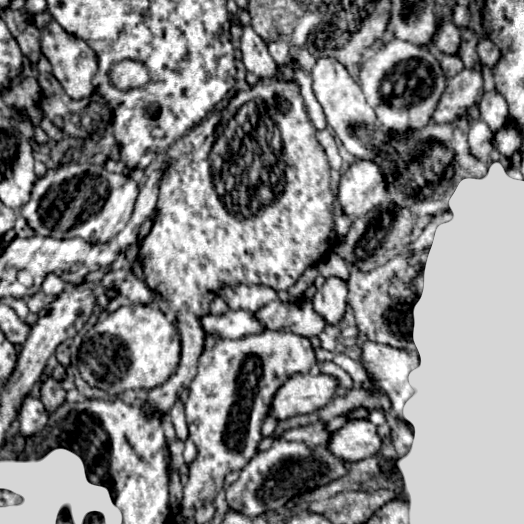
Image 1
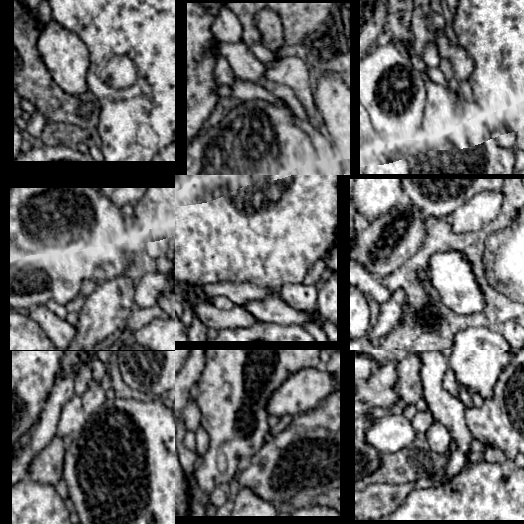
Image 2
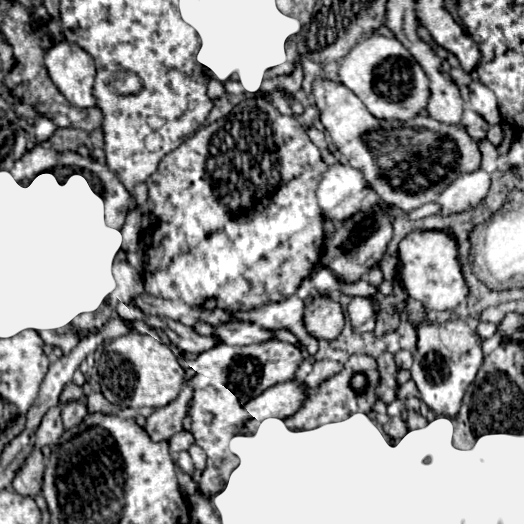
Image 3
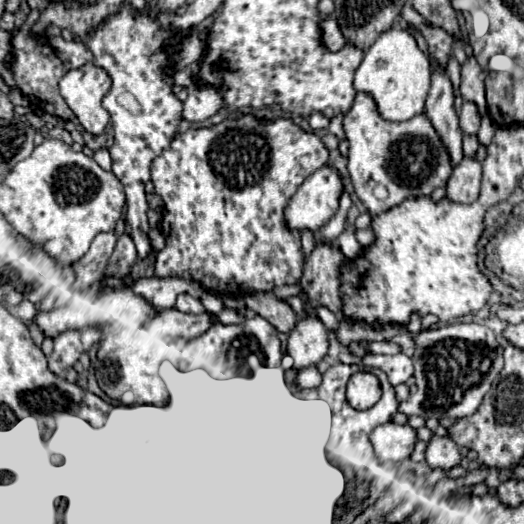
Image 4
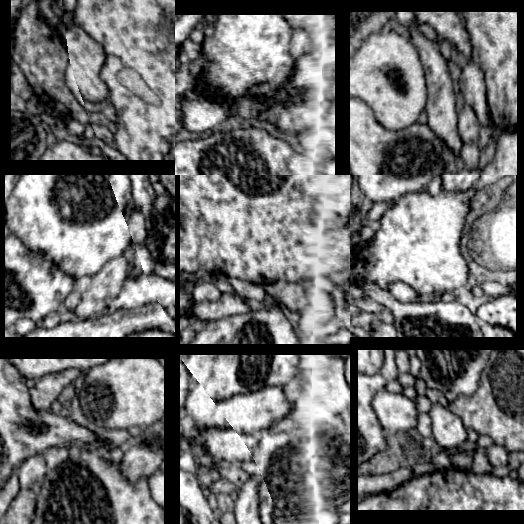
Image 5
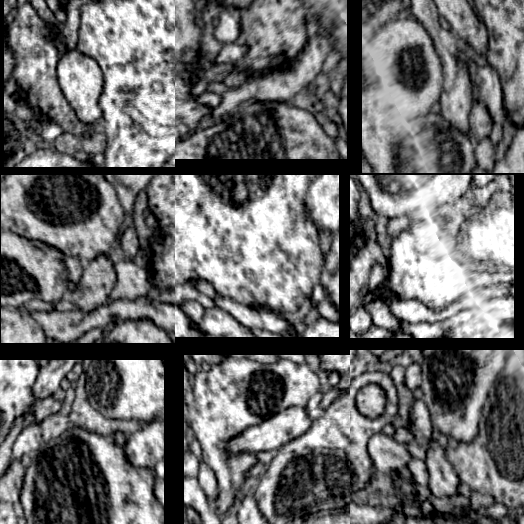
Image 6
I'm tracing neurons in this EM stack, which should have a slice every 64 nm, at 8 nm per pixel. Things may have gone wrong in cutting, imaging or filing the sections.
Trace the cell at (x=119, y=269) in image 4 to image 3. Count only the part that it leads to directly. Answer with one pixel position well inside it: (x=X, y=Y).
(x=129, y=239)

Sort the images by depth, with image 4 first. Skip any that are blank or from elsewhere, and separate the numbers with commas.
4, 5, 6, 3, 2, 1

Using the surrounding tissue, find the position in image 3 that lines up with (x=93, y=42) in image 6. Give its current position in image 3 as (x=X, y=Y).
(x=85, y=36)

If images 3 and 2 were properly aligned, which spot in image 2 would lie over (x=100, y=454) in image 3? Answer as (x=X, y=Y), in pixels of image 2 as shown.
(x=124, y=448)

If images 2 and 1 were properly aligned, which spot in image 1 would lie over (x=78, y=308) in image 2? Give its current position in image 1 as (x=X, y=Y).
(x=42, y=306)

